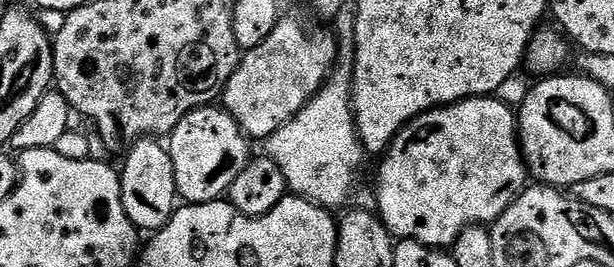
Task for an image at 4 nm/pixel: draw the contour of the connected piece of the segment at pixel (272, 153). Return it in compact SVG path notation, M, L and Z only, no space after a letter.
M333 77L307 105L297 111L295 117L286 121L265 142L266 156L271 157L277 167L281 167L288 190L294 196L322 205L328 211L335 211L338 205L348 204L347 196L355 185L359 164L365 158L359 133L355 130L348 82L344 78L342 81L339 77Z

